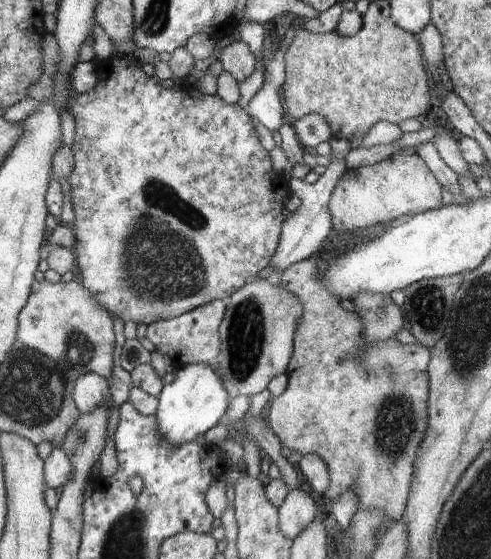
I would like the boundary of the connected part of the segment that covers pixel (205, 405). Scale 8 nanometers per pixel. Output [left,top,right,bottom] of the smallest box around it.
[156,363,233,445]

